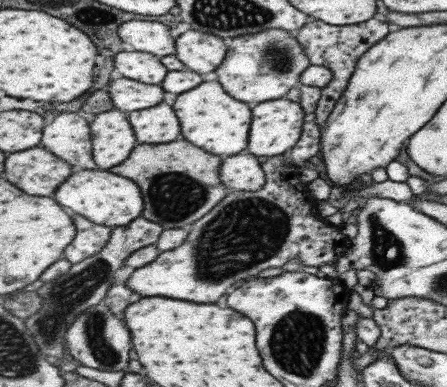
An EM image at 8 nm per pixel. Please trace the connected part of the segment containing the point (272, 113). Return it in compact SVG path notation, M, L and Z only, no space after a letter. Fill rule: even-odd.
M287 98L256 103L253 106L253 138L248 146L255 156L279 157L292 150L304 132L305 111L301 103Z

